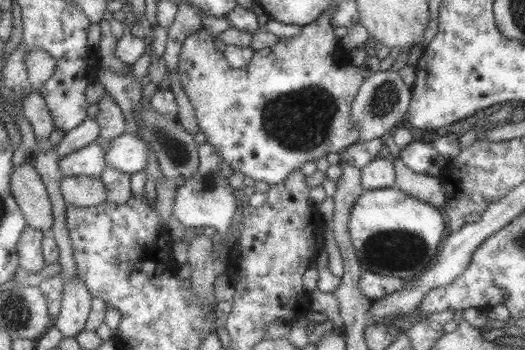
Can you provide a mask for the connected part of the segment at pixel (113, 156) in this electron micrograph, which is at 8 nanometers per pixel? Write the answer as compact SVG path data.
M132 131L118 135L104 146L105 166L110 166L118 172L132 175L141 172L146 167L146 146L138 140Z

